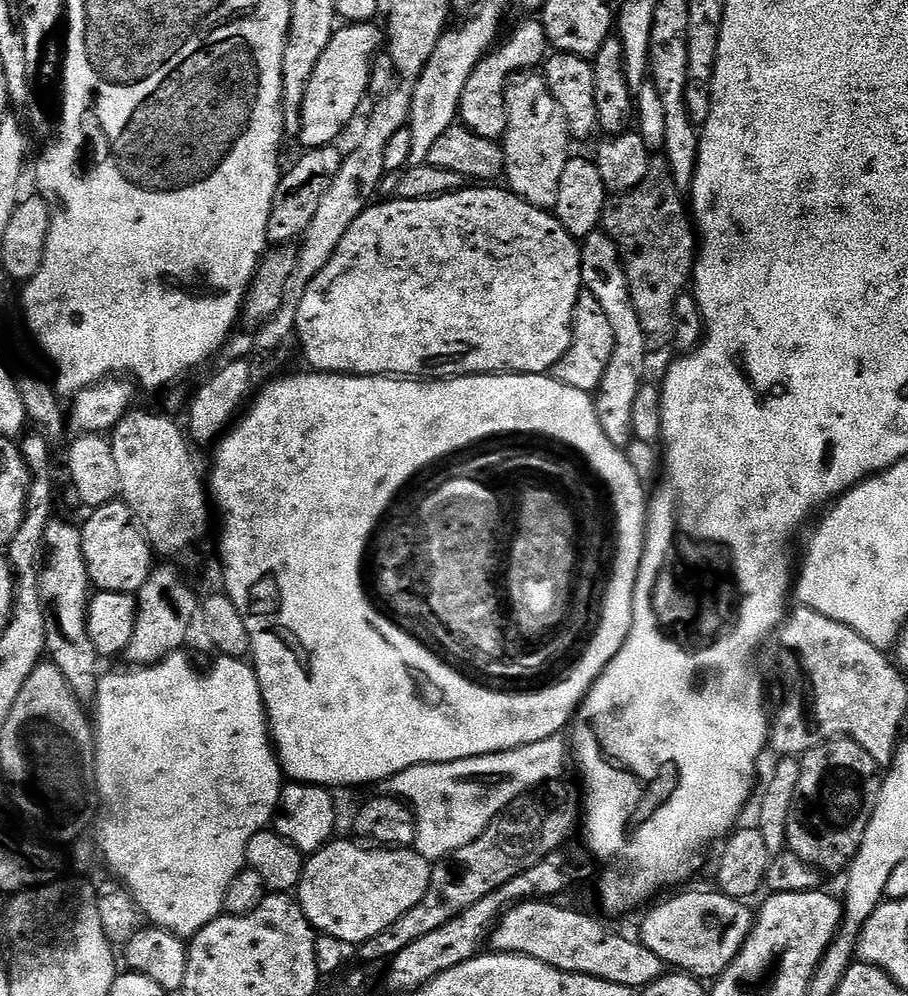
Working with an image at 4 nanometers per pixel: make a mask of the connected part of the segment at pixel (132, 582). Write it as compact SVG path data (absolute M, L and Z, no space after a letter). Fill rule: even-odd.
M120 498L111 500L101 508L93 508L87 514L88 521L82 524L80 537L89 581L101 592L139 594L154 567L154 548L148 543L148 537L142 531L137 517Z

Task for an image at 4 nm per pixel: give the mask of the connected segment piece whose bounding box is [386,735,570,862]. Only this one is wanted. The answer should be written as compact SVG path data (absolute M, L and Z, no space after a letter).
M563 735L551 736L542 742L530 742L510 752L495 752L485 756L475 756L465 760L455 760L445 764L419 764L410 766L386 781L387 795L404 801L416 814L415 851L420 852L429 862L439 862L450 854L470 846L490 826L490 822L511 808L529 790L547 786L559 781L564 767L570 764L570 748L564 745Z

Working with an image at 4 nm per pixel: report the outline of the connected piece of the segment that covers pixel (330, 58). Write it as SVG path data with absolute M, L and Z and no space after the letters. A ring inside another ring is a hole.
M375 23L348 24L337 27L330 38L330 44L323 51L322 58L314 68L313 77L306 86L298 137L305 149L335 145L344 127L355 118L360 103L366 100L374 54L382 48L382 32L376 27Z

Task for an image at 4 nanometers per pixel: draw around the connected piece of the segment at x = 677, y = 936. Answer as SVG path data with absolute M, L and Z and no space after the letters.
M718 890L711 891L684 892L681 896L658 905L657 908L649 907L643 913L645 916L640 924L638 939L646 946L646 950L654 950L654 954L658 954L658 958L662 958L662 962L669 969L679 970L697 978L705 978L704 976L715 978L730 967L744 943L748 941L754 923L753 909L748 909L749 905L745 901L724 896Z

